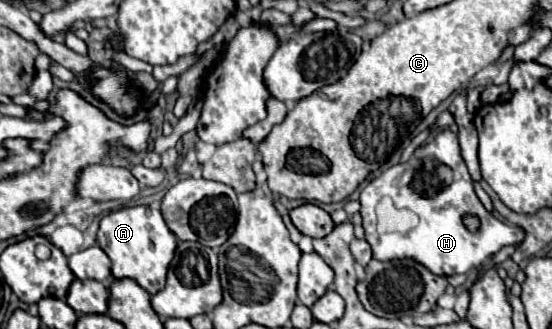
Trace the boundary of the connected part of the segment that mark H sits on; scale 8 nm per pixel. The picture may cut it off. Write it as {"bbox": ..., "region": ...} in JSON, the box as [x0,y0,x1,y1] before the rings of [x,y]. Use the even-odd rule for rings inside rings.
{"bbox":[359,129,525,275],"region":[[[439,129],[433,133],[431,141],[417,147],[415,153],[407,163],[393,165],[387,169],[381,177],[367,183],[367,187],[361,191],[359,197],[361,203],[361,217],[363,217],[363,229],[365,229],[365,241],[373,249],[373,259],[377,261],[393,261],[393,259],[413,259],[427,267],[435,275],[455,275],[455,273],[467,273],[471,267],[479,267],[485,263],[493,253],[497,253],[505,245],[521,243],[525,237],[525,231],[515,225],[507,225],[499,219],[495,219],[479,201],[479,197],[473,191],[473,181],[467,171],[467,165],[459,153],[459,141],[457,135],[449,129]],[[439,163],[445,163],[453,171],[453,181],[449,185],[441,185],[435,169]],[[423,179],[421,185],[431,187],[433,181],[441,185],[437,195],[425,197],[413,189],[413,181]],[[383,195],[389,195],[397,209],[409,209],[419,217],[419,223],[415,229],[407,233],[377,233],[377,215],[375,205]],[[473,213],[481,219],[481,227],[477,233],[469,233],[463,225],[463,215]]]}

